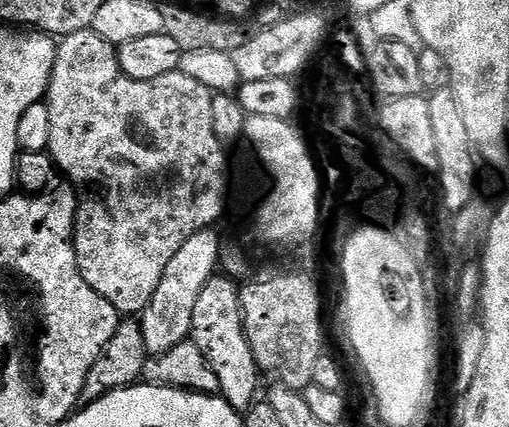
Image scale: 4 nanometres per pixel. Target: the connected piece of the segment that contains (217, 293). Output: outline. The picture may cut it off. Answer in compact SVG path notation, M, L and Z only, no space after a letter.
M214 275L208 280L206 287L202 287L202 295L198 295L198 303L194 303L190 339L198 351L206 355L206 363L214 367L214 375L218 375L219 396L230 403L232 409L247 411L257 400L262 374L256 365L254 351L250 351L244 321L240 318L240 289L230 278L220 276Z

